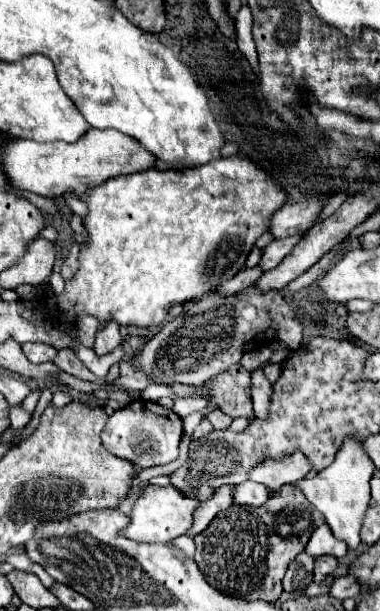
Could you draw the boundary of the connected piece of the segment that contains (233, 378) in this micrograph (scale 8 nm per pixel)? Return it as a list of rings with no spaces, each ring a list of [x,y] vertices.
[[[235,364],[215,378],[215,386],[209,396],[215,398],[215,404],[231,418],[255,420],[253,402],[251,402],[251,374]]]

